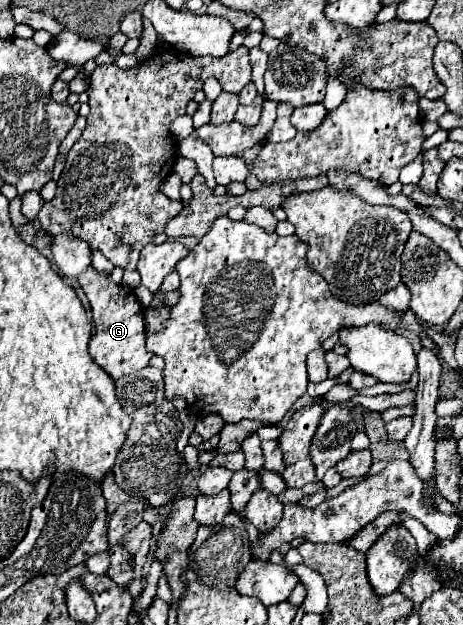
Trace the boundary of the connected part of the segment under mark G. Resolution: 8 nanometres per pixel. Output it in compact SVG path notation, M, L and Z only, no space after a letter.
M94 268L80 274L80 286L88 296L92 306L92 322L96 326L96 334L90 340L90 356L94 362L112 378L118 380L120 376L132 374L148 366L152 354L144 346L144 308L136 300L134 292L114 284L112 278L104 272L96 272Z

